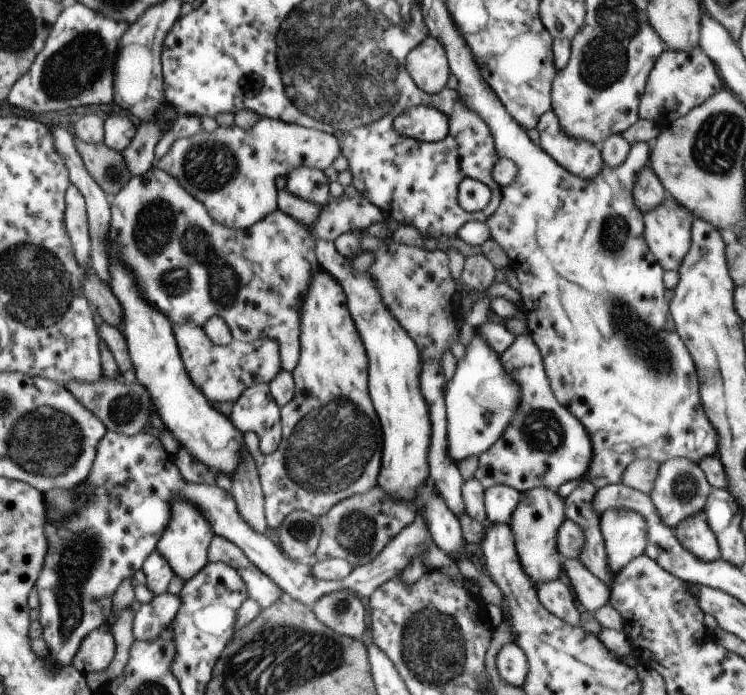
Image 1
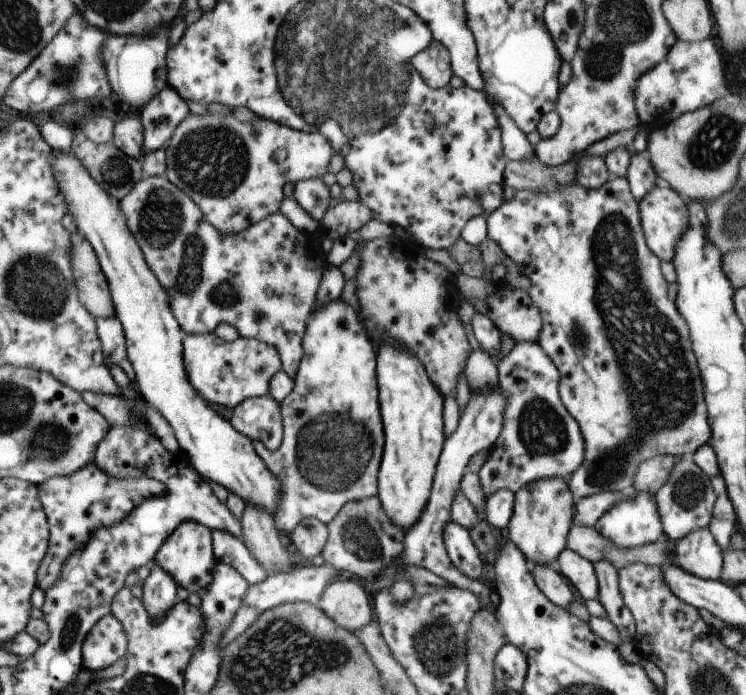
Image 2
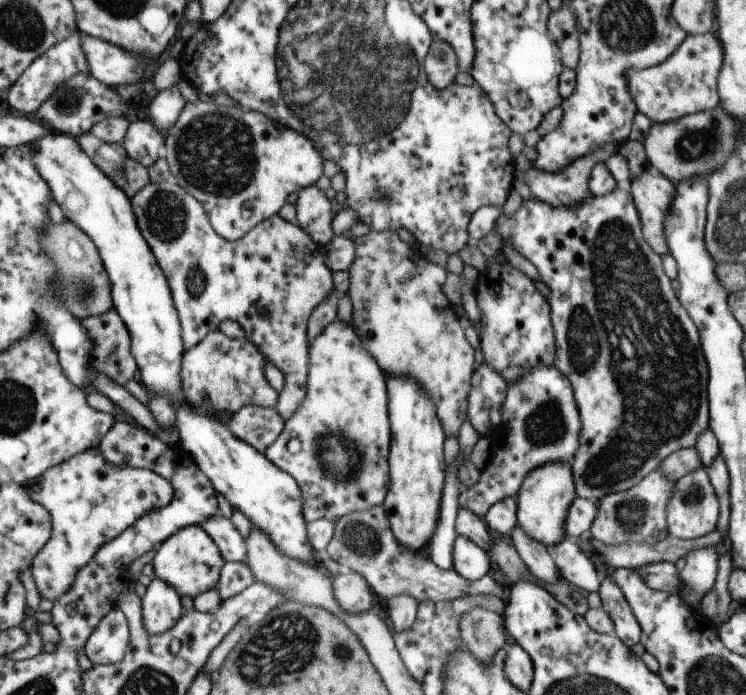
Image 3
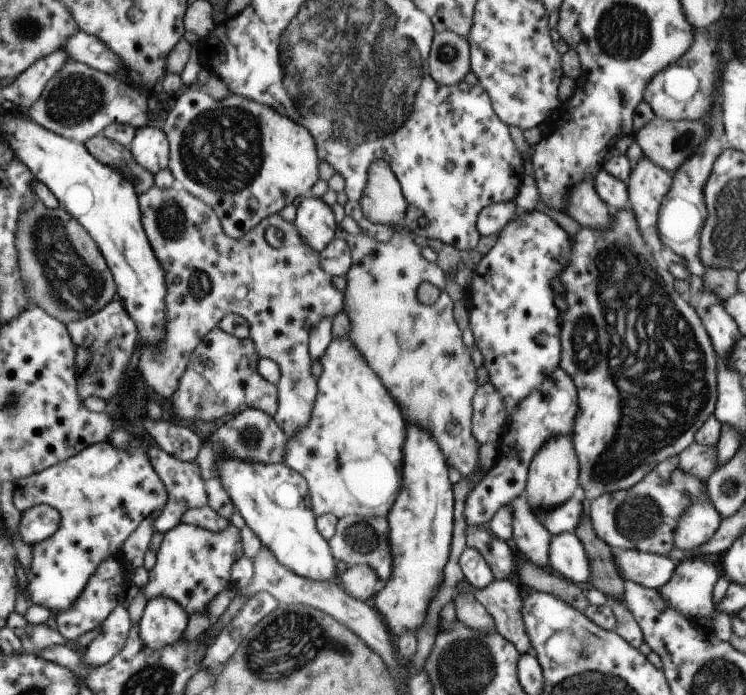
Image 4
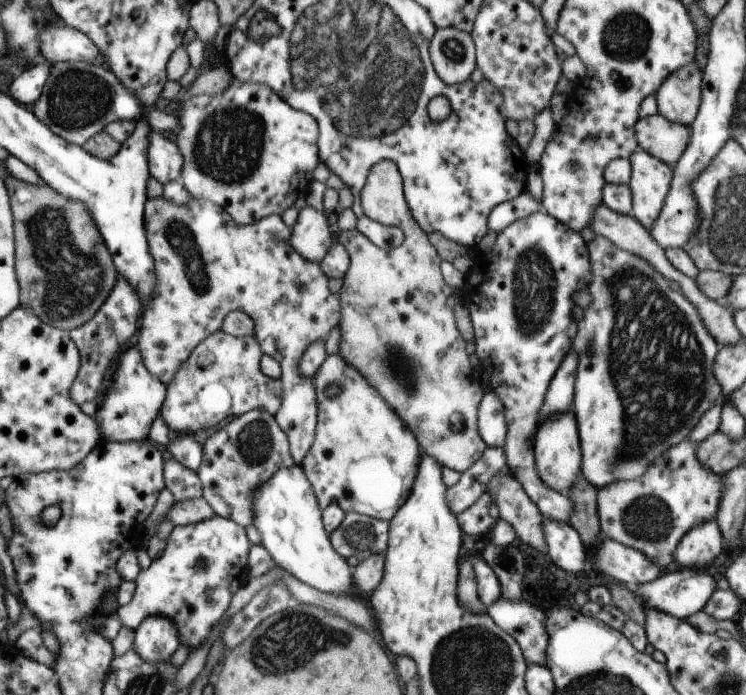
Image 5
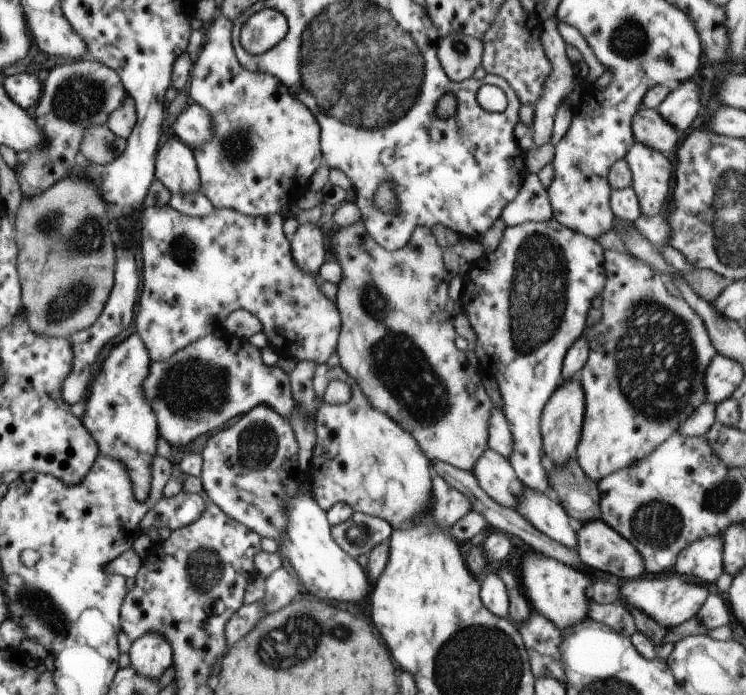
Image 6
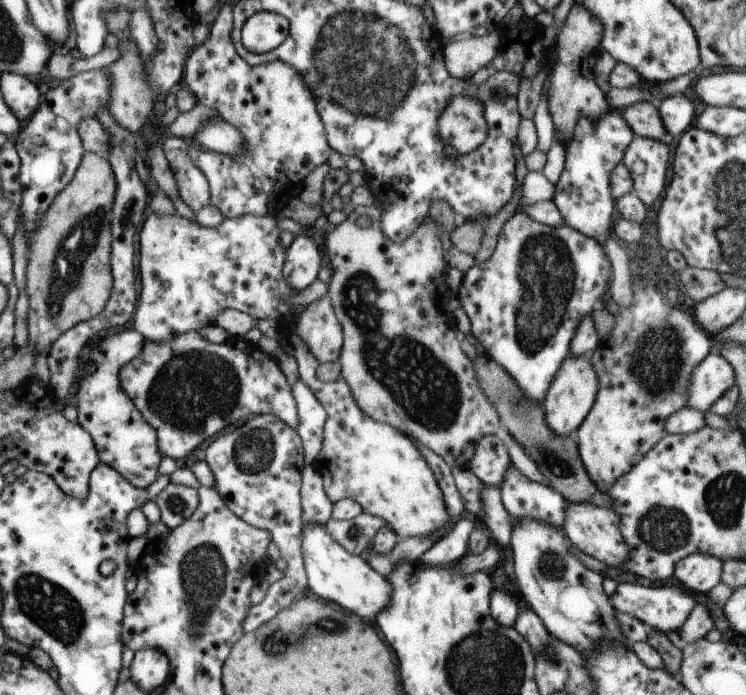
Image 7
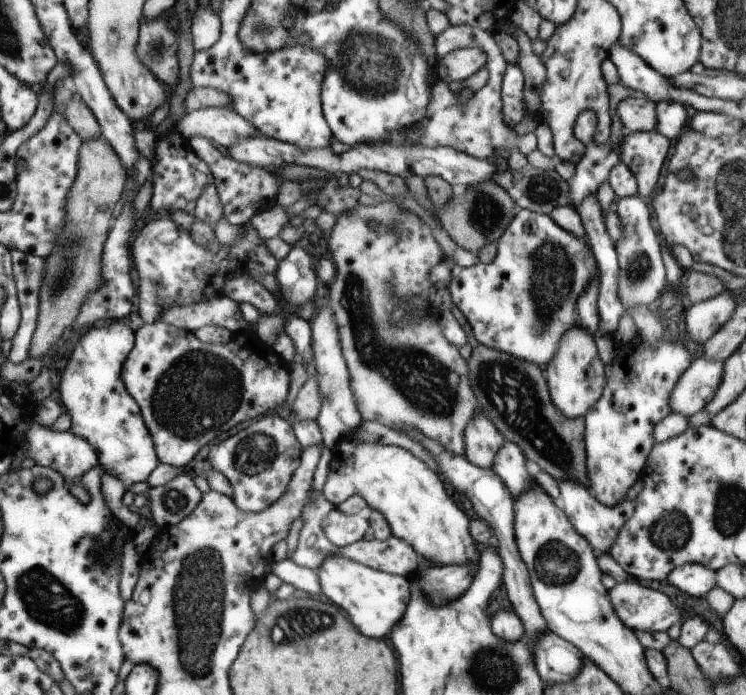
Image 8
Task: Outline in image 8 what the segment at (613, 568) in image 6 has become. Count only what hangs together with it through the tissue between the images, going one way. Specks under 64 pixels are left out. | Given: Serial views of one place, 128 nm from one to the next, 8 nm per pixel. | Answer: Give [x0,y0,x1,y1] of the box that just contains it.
[557,479,635,555]

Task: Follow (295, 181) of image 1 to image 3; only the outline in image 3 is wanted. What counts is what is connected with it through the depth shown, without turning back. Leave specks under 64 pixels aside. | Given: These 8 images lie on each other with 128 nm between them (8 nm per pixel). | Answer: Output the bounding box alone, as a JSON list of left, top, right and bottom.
[294,187,335,248]

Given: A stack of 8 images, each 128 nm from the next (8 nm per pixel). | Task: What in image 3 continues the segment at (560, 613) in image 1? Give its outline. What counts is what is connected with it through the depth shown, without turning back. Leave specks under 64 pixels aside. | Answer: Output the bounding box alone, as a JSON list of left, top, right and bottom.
[509,525,558,583]

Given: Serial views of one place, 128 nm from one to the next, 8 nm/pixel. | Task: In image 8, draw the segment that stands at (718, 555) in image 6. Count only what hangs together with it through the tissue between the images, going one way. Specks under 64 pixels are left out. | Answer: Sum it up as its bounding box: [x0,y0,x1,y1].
[665,563,715,597]

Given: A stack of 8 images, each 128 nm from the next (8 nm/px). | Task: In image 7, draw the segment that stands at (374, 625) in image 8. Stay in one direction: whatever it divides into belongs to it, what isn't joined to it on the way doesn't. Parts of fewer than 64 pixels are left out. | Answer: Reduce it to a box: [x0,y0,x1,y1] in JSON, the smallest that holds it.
[301,523,392,622]

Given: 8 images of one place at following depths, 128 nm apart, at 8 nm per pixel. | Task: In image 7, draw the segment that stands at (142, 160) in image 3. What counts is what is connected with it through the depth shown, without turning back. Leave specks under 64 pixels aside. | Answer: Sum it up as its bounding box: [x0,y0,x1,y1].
[160,137,210,211]

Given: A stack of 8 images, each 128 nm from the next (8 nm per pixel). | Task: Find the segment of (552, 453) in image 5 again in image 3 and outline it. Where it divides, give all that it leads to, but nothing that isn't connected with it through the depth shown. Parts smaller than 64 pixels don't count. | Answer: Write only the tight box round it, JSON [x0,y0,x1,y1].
[516,461,576,548]

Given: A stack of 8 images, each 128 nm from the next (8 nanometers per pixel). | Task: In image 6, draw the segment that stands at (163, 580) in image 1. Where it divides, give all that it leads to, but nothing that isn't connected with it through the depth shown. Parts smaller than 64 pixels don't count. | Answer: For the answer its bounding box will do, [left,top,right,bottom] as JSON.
[127,633,172,679]

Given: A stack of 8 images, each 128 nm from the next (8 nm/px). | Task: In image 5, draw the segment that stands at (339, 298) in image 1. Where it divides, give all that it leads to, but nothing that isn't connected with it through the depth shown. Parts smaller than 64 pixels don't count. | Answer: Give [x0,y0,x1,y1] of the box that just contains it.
[300,354,421,522]

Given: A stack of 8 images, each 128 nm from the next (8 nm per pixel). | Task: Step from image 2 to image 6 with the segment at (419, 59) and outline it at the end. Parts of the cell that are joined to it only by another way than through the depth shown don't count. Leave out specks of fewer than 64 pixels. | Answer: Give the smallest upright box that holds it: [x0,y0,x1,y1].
[436,32,482,82]

